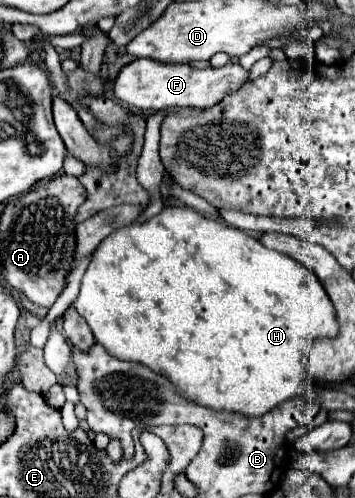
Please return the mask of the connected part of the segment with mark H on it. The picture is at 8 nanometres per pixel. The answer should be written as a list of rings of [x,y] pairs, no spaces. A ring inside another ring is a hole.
[[[168,206],[158,216],[150,218],[142,224],[132,222],[128,226],[122,226],[112,236],[102,240],[102,244],[98,244],[98,248],[92,252],[90,264],[88,264],[82,284],[80,284],[80,294],[74,300],[74,308],[92,328],[96,342],[100,342],[112,356],[118,356],[120,360],[142,362],[148,368],[154,368],[154,372],[162,372],[164,376],[174,380],[174,384],[180,386],[180,392],[186,398],[190,398],[198,404],[206,404],[208,408],[214,408],[214,410],[222,408],[222,410],[242,412],[242,414],[250,414],[250,416],[266,414],[268,410],[276,408],[280,402],[284,402],[288,398],[308,394],[310,378],[306,378],[304,368],[302,368],[302,352],[310,346],[310,342],[314,338],[336,336],[336,332],[338,332],[334,306],[332,306],[328,294],[324,292],[320,280],[314,276],[314,272],[310,272],[302,264],[298,264],[294,258],[266,248],[260,240],[256,240],[248,232],[226,226],[220,220],[202,216],[194,208],[188,208],[188,206],[184,206],[184,208],[182,206]]]

